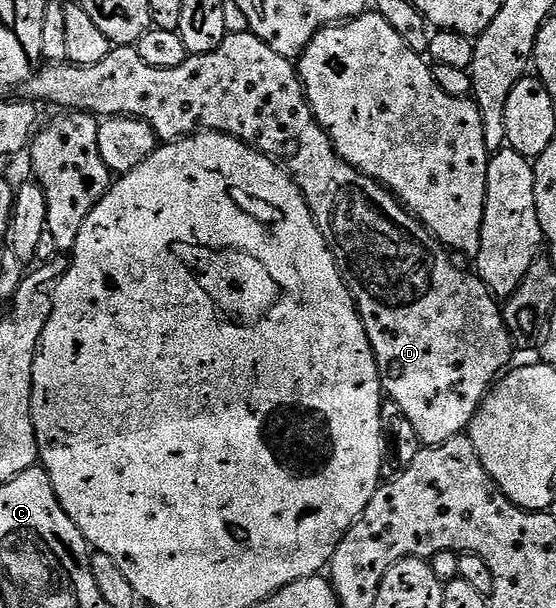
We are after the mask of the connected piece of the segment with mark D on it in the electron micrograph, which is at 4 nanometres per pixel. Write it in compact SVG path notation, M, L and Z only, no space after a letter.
M242 30L234 34L226 35L225 40L215 50L207 54L198 56L190 55L189 59L183 62L183 66L175 66L175 70L159 70L155 66L147 66L143 58L139 58L136 47L133 46L113 46L110 47L107 58L103 62L95 62L95 66L79 66L78 64L51 64L46 63L44 67L36 72L29 79L29 83L24 85L23 92L26 92L28 99L33 102L40 102L42 105L54 104L57 110L72 110L75 112L88 112L90 116L98 118L108 118L110 116L134 116L151 126L155 130L158 141L172 142L182 140L185 136L193 136L198 130L208 130L211 132L225 132L228 136L243 141L244 144L252 144L259 152L272 156L274 160L283 162L283 167L290 176L293 177L294 184L303 194L305 205L311 210L327 246L333 251L335 262L341 271L341 277L345 279L345 285L349 288L349 293L353 295L353 300L357 304L357 313L361 316L361 321L365 327L367 338L373 347L373 353L377 359L377 369L381 375L381 387L384 395L407 414L407 419L411 426L415 426L415 434L419 434L422 445L432 446L442 444L451 438L462 435L468 429L469 423L473 421L473 415L477 413L478 406L485 401L485 396L493 387L495 381L510 367L509 359L515 353L515 345L509 336L509 331L505 325L505 313L498 297L490 292L481 277L472 271L464 272L458 261L454 259L448 248L437 241L430 232L417 221L417 217L393 195L389 189L383 187L379 181L372 180L367 174L363 174L355 166L351 166L335 150L331 138L319 126L315 114L309 105L309 99L305 97L305 88L301 84L299 68L294 61L283 58L283 54L275 54L267 42L260 40L248 30Z

